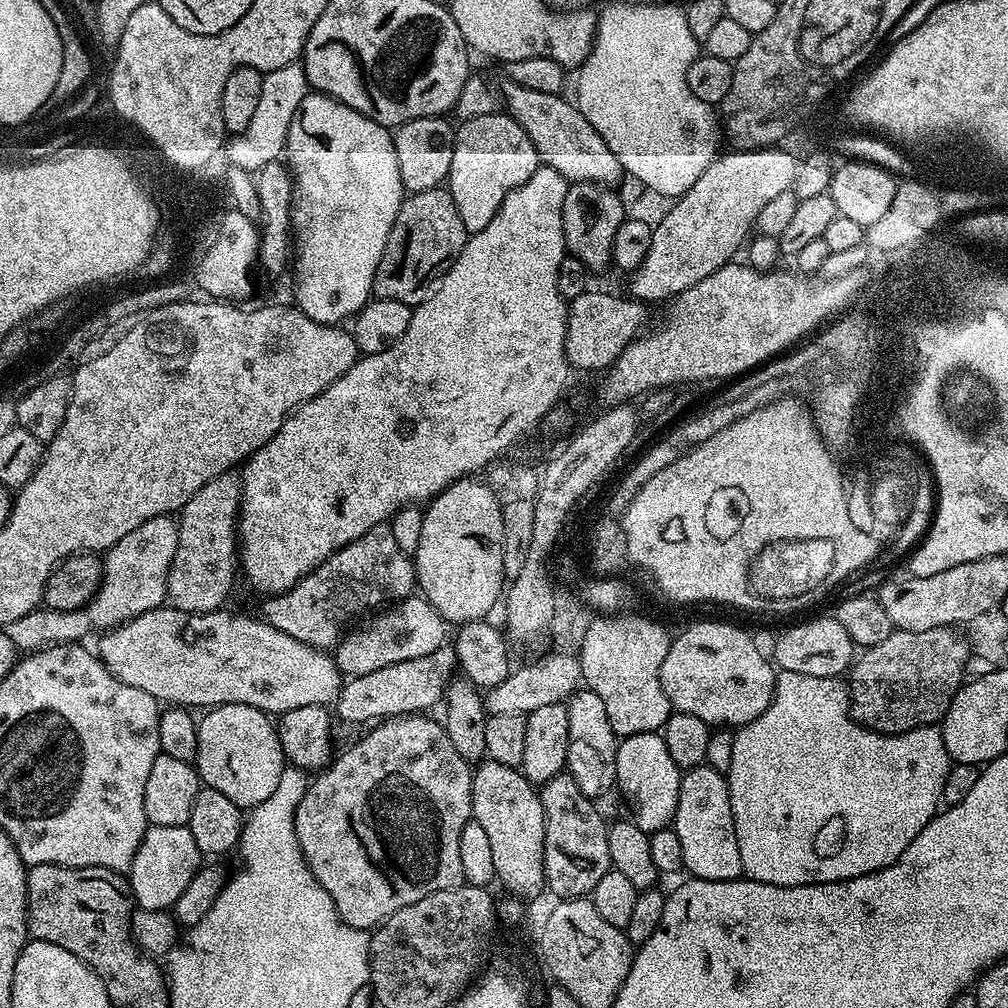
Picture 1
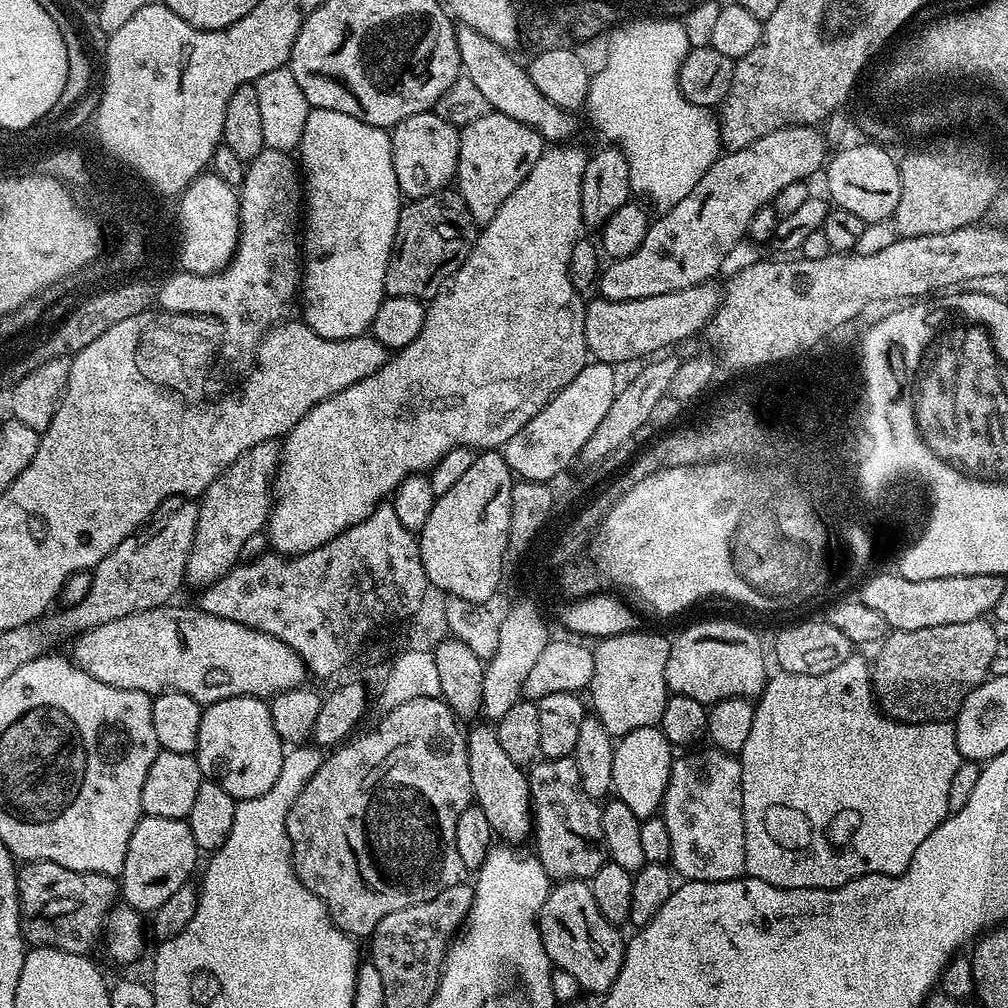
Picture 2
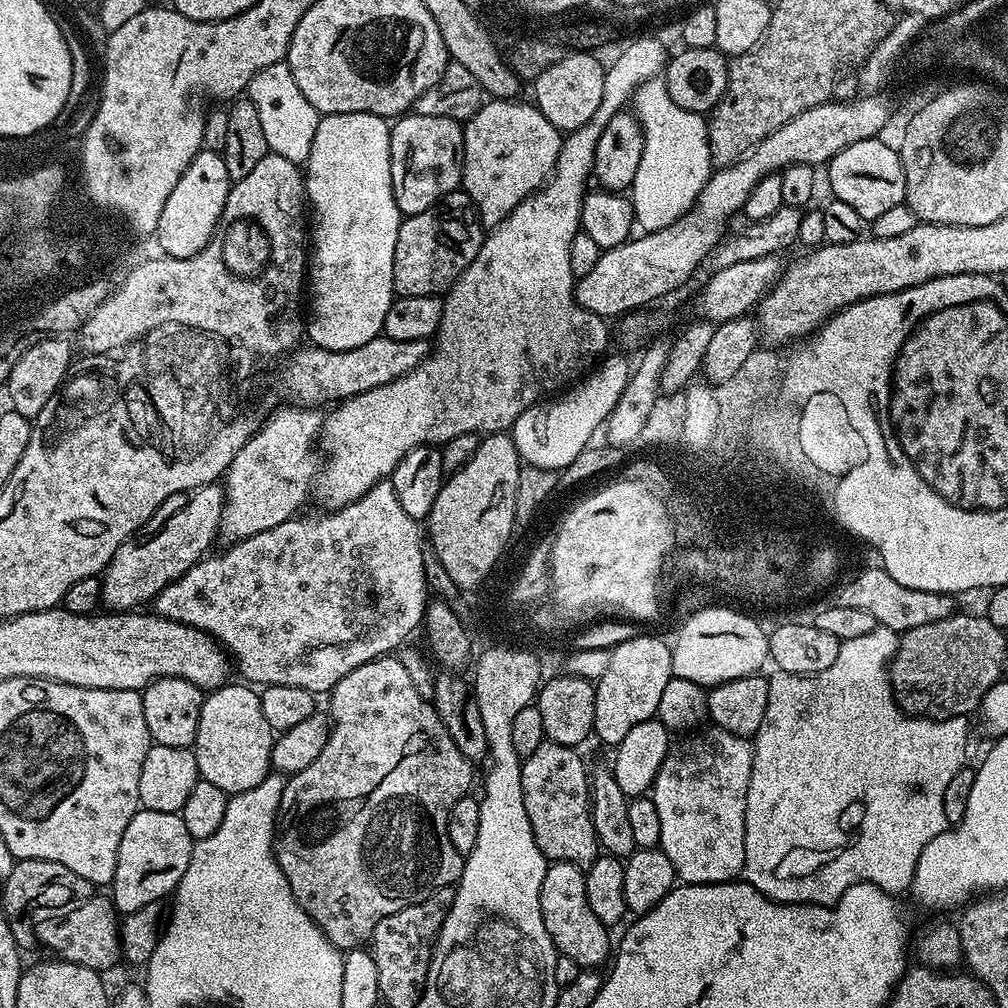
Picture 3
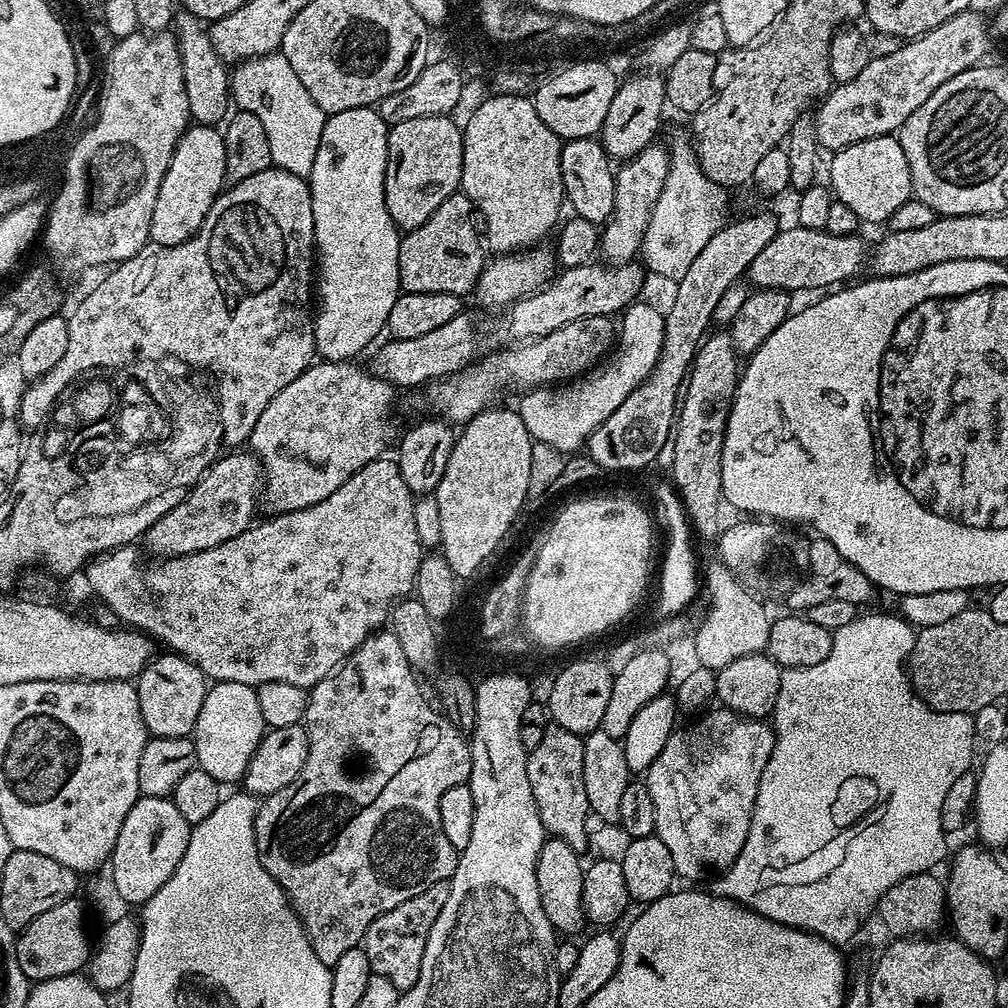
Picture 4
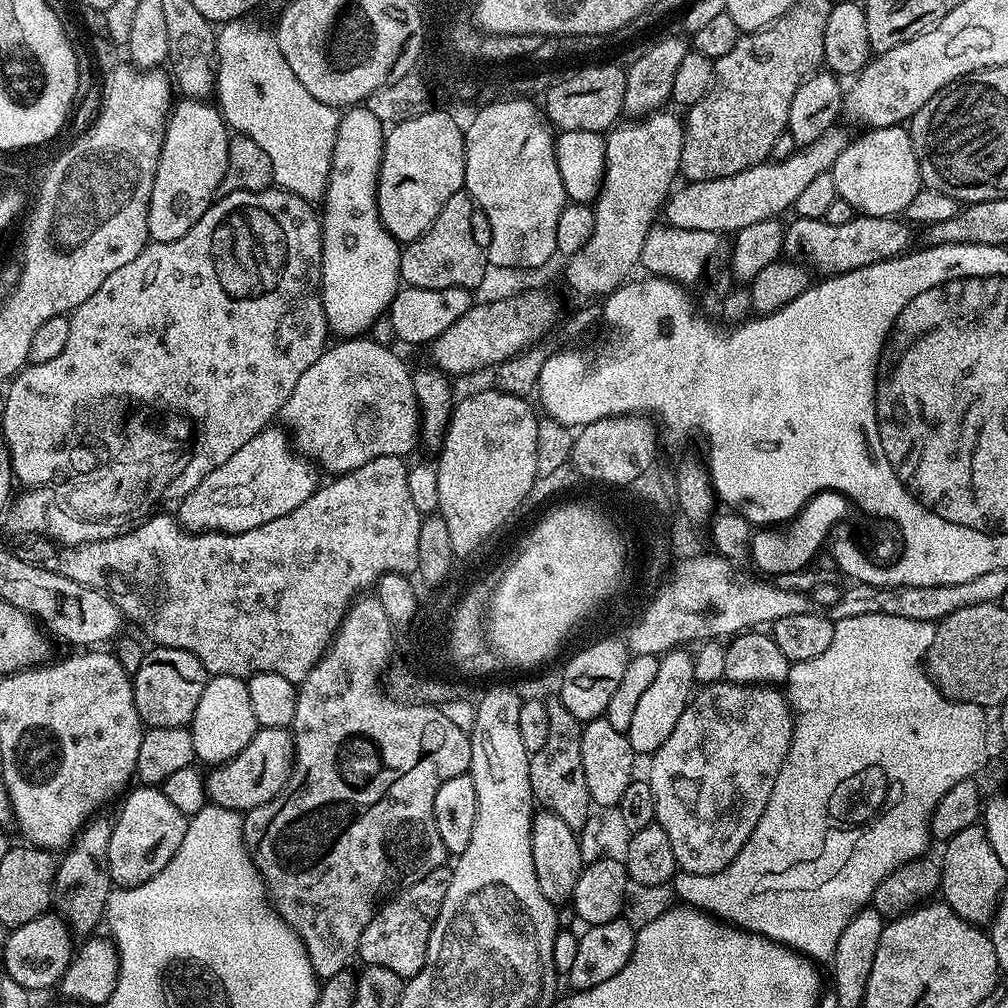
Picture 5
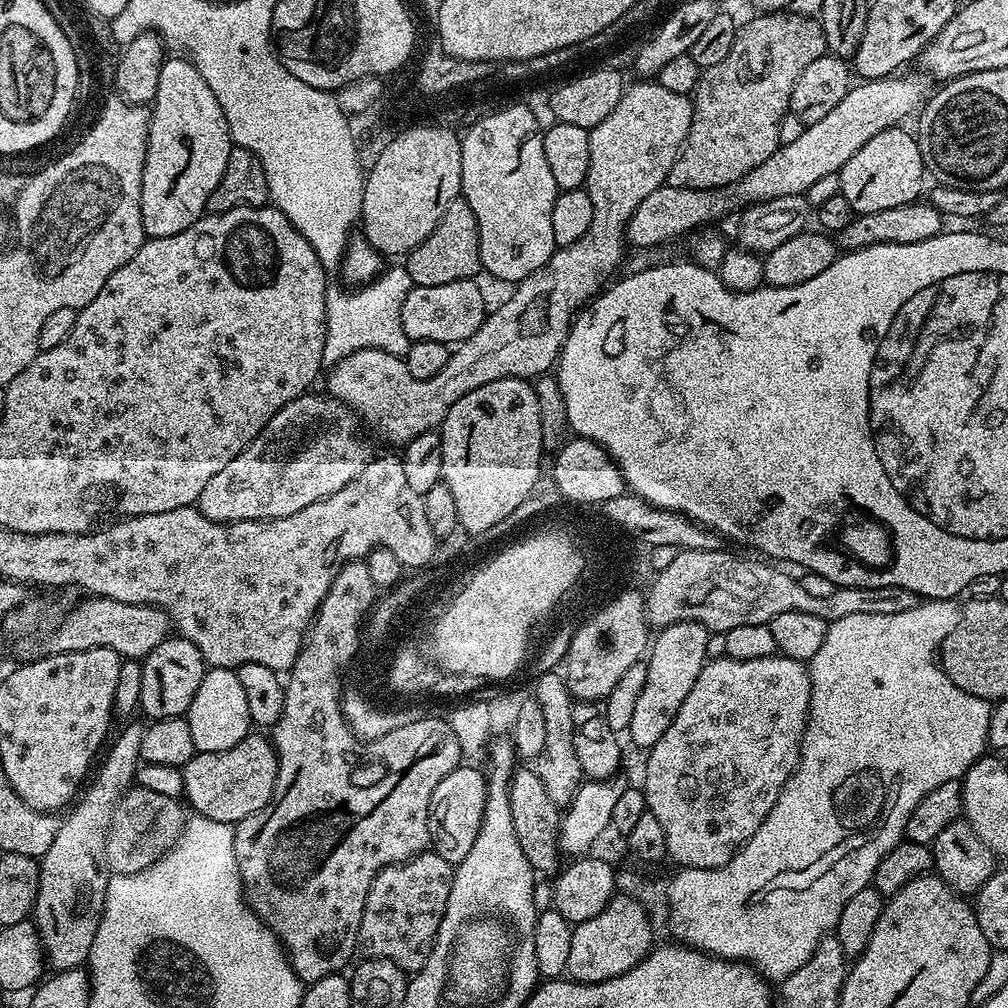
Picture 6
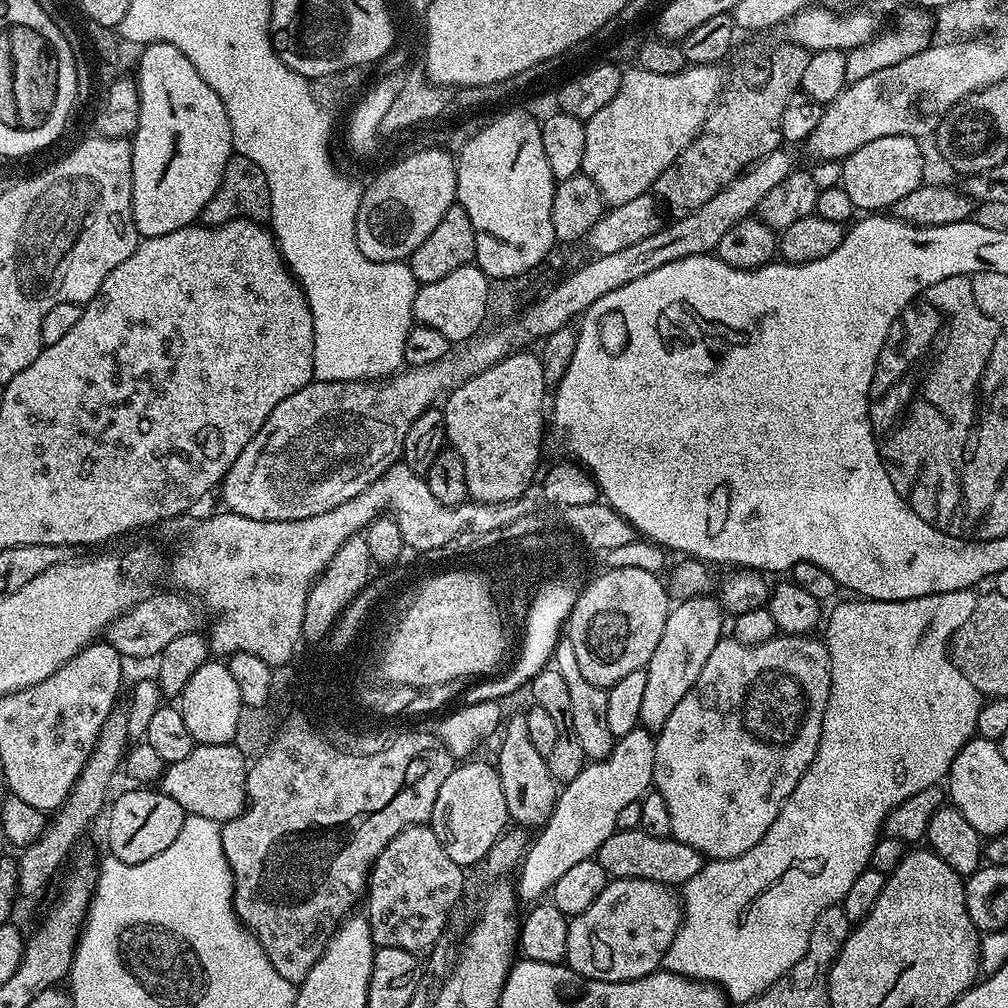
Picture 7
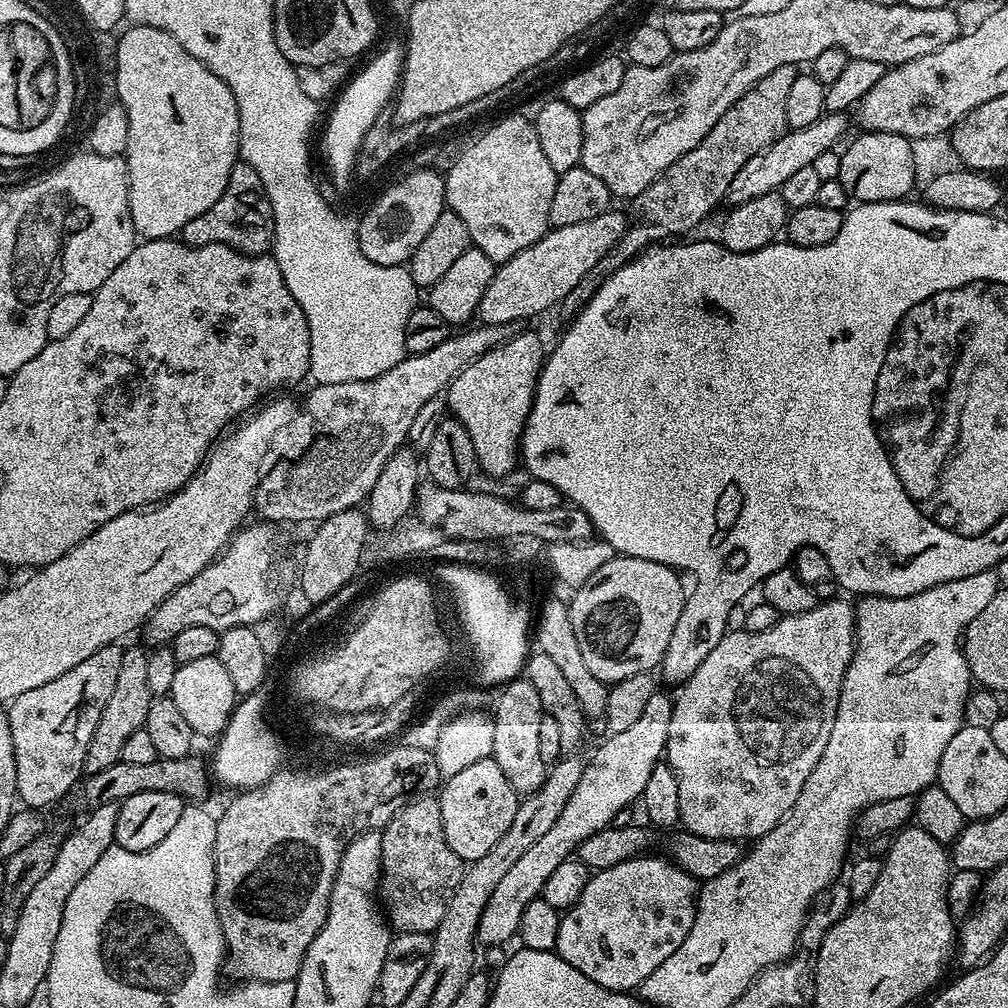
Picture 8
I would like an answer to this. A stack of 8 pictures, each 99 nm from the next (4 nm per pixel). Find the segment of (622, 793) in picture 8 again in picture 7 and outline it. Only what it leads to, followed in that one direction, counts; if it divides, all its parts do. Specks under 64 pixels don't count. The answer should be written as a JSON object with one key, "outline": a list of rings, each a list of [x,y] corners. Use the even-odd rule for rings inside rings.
{"outline":[[[641,726],[630,730],[630,734],[617,739],[606,758],[585,763],[578,778],[574,778],[569,784],[559,789],[553,812],[544,823],[544,827],[535,833],[534,839],[528,845],[528,851],[525,852],[523,860],[518,865],[520,877],[514,880],[514,891],[521,901],[536,902],[547,897],[551,893],[554,882],[558,882],[558,878],[562,878],[566,870],[571,870],[577,862],[586,862],[595,857],[606,838],[617,831],[618,814],[630,802],[640,800],[653,787],[655,749],[656,741],[649,729]]]}

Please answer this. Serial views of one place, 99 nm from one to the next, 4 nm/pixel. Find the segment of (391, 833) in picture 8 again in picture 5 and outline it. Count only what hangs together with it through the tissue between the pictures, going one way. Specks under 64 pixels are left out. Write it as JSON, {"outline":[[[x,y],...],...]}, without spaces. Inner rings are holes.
{"outline":[[[445,866],[426,874],[426,878],[414,882],[408,888],[401,888],[391,899],[381,904],[370,918],[366,930],[362,930],[359,959],[364,959],[365,965],[373,964],[394,970],[394,974],[402,978],[419,974],[428,957],[430,934],[442,910],[442,902],[446,902],[446,890],[450,890],[451,881],[452,868]]]}

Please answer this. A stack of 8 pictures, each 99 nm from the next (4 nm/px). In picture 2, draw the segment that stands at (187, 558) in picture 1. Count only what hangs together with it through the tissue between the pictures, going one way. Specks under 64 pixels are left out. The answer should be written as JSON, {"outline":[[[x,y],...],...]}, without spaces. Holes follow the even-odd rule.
{"outline":[[[267,440],[258,446],[250,446],[246,454],[237,458],[226,471],[199,497],[198,526],[194,530],[194,542],[184,571],[185,581],[196,590],[218,582],[241,559],[240,551],[251,536],[265,531],[268,515],[274,503],[276,469],[280,467],[281,445],[276,440]]]}

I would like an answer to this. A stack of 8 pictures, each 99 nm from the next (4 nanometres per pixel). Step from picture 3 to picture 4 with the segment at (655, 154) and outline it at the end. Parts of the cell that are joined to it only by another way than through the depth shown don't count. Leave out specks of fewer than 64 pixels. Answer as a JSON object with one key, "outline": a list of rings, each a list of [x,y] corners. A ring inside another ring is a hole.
{"outline":[[[676,140],[670,144],[668,173],[662,194],[658,202],[654,202],[642,245],[642,258],[644,256],[650,264],[649,271],[652,270],[656,276],[665,276],[671,282],[679,282],[690,270],[694,258],[702,254],[702,246],[706,246],[706,242],[710,242],[710,238],[714,238],[729,219],[728,196],[721,184],[706,178],[695,147],[689,141],[687,144],[684,140]]]}

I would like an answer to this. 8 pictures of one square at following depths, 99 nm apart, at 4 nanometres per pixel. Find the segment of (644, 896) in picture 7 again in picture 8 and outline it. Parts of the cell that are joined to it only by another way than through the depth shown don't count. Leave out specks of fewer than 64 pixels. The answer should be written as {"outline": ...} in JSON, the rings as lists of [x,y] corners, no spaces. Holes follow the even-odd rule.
{"outline":[[[641,854],[626,862],[618,862],[618,866],[593,871],[578,902],[560,917],[558,942],[554,949],[556,955],[570,962],[574,970],[586,974],[590,982],[606,986],[606,990],[631,993],[639,989],[640,983],[650,978],[650,974],[654,974],[654,970],[658,970],[658,966],[682,946],[686,934],[690,934],[692,919],[696,917],[697,881],[671,859],[652,855]]]}

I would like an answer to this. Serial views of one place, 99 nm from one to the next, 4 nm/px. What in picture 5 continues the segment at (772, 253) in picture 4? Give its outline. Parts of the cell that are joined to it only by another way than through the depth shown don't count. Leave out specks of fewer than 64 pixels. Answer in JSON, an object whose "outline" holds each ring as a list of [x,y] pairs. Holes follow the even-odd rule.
{"outline":[[[856,214],[850,222],[842,222],[842,226],[814,218],[796,218],[793,221],[784,229],[783,255],[807,266],[813,273],[821,272],[819,275],[824,278],[892,260],[895,256],[905,255],[913,247],[913,229],[895,216]]]}

